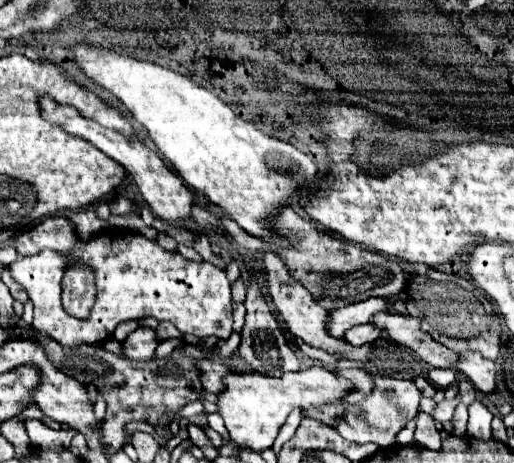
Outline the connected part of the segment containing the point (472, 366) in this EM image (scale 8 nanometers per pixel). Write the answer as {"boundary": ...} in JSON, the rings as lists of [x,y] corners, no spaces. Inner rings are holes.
{"boundary":[[[462,354],[458,370],[462,370],[482,394],[490,394],[496,388],[496,364],[492,360],[478,354]]]}

